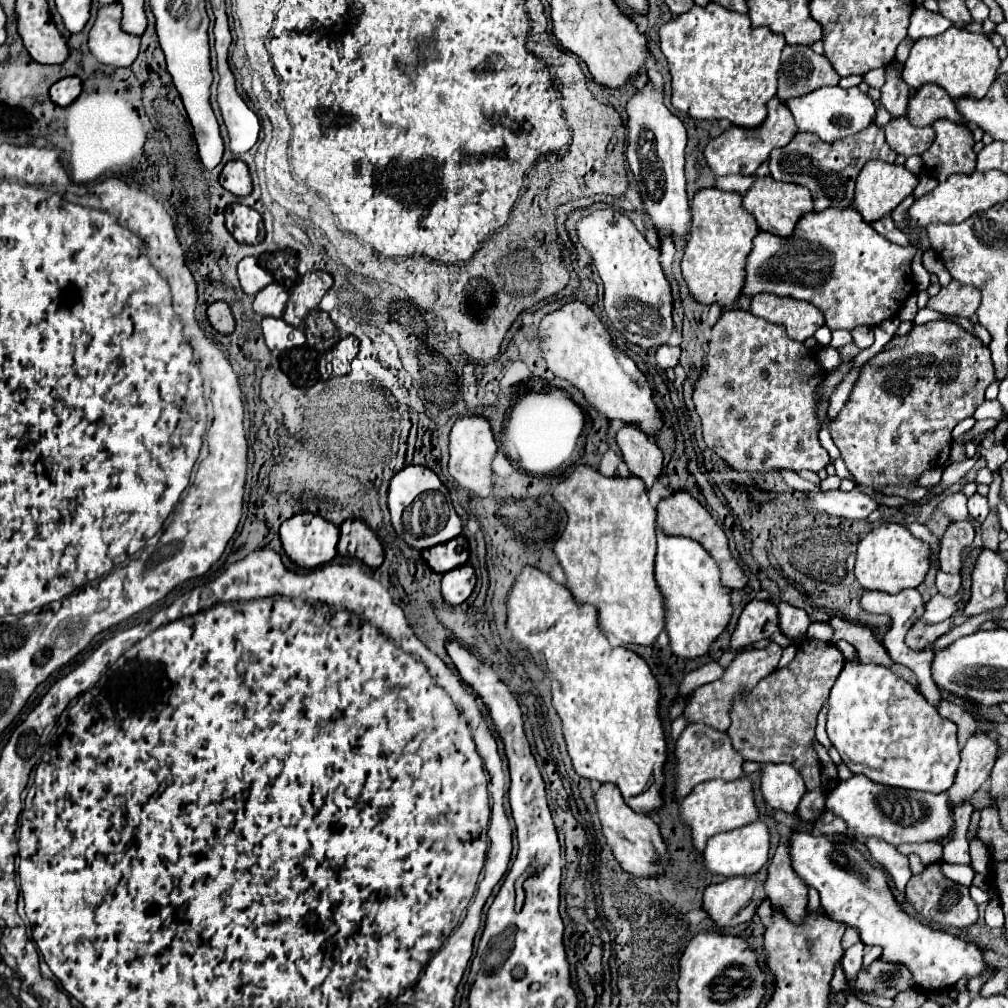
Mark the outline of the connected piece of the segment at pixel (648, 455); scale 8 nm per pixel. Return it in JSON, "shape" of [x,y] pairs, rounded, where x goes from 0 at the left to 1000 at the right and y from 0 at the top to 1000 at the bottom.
{"shape":[[[621,420],[611,430],[611,439],[625,469],[637,473],[641,483],[647,483],[647,479],[657,469],[657,447],[653,445],[653,441],[645,438],[645,434],[635,428],[633,422],[627,420]]]}

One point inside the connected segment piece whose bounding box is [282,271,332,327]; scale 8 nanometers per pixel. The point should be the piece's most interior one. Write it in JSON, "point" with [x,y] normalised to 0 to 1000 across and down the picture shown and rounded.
{"point":[304,292]}

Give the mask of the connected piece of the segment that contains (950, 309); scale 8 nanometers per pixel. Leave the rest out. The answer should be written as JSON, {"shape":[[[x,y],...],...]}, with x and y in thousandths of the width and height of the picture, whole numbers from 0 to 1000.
{"shape":[[[944,279],[940,285],[935,285],[931,293],[923,295],[919,305],[940,311],[940,313],[950,313],[950,314],[962,314],[968,311],[972,303],[972,289],[968,285],[952,283],[950,279]]]}

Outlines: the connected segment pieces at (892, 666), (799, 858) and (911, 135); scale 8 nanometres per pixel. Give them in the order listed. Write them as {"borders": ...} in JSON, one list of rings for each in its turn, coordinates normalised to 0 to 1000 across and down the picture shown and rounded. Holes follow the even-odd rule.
{"borders":[[[[829,610],[825,612],[819,612],[817,614],[819,620],[825,622],[825,638],[831,638],[833,634],[839,634],[841,638],[845,638],[849,642],[849,646],[855,650],[855,658],[873,658],[877,662],[881,662],[885,668],[889,668],[893,674],[897,676],[903,676],[909,684],[911,684],[911,678],[909,678],[909,672],[907,668],[893,660],[893,658],[887,658],[879,646],[879,642],[875,640],[875,636],[859,622],[855,620],[847,620],[847,618],[841,618]]],[[[786,824],[784,828],[784,852],[790,868],[813,886],[815,902],[829,914],[849,920],[857,938],[873,938],[875,951],[885,955],[901,957],[909,971],[909,981],[937,983],[946,979],[952,967],[968,969],[978,961],[974,943],[964,934],[946,930],[942,926],[928,923],[901,910],[885,890],[879,876],[879,868],[865,860],[851,842],[841,834],[821,832],[817,828],[804,828],[796,824]]],[[[899,116],[885,118],[877,130],[881,144],[897,156],[915,154],[927,140],[927,130],[923,126],[905,126]],[[905,148],[911,148],[911,152],[905,152]]]]}

